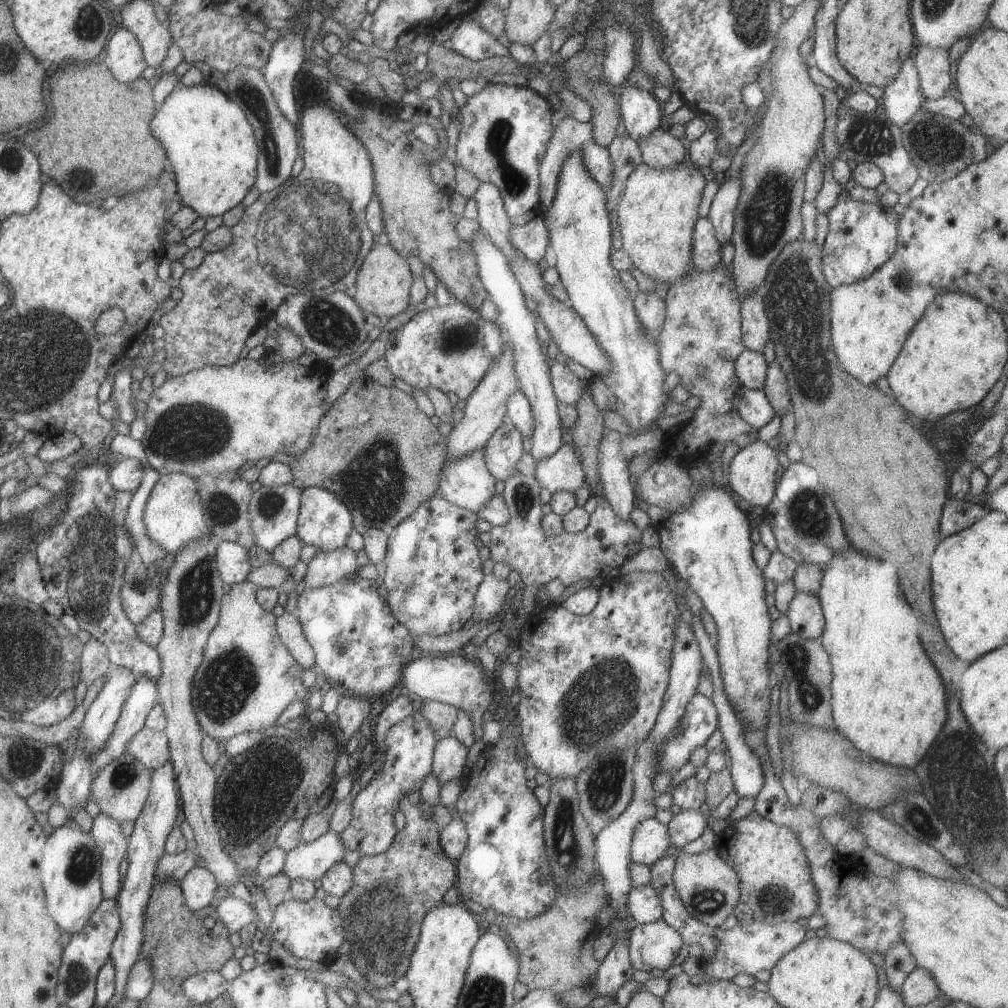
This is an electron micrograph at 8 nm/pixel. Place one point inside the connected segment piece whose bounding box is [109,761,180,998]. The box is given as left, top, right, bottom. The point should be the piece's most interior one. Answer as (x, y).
(146, 843)

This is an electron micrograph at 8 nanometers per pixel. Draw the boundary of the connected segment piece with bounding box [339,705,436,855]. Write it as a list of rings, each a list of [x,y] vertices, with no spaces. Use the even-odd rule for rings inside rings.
[[[417,705],[414,707],[411,716],[403,718],[403,720],[393,724],[393,726],[387,730],[384,739],[385,749],[387,750],[383,752],[381,758],[383,766],[381,766],[379,772],[374,774],[369,784],[355,796],[351,804],[351,821],[347,824],[347,828],[339,834],[341,844],[343,844],[343,848],[345,848],[346,851],[356,851],[359,855],[375,855],[385,852],[385,850],[391,846],[391,842],[393,842],[393,838],[397,833],[397,830],[393,827],[393,814],[398,810],[401,798],[403,798],[405,794],[411,794],[411,792],[420,790],[421,784],[424,783],[425,776],[431,773],[435,740],[436,737],[433,730],[429,728],[429,722],[419,714]]]

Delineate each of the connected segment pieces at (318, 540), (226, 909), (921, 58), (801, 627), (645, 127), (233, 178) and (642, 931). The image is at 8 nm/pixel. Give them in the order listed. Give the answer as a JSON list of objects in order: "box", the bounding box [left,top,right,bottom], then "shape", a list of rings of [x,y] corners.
[{"box":[296,487,352,550],"shape":[[[309,487],[301,491],[299,500],[296,536],[304,545],[319,550],[335,550],[345,545],[345,538],[352,529],[352,518],[347,506],[325,488]]]},{"box":[214,896,257,933],"shape":[[[227,896],[214,904],[217,920],[225,926],[227,932],[235,933],[247,924],[254,922],[257,907],[236,897]]]},{"box":[913,47,953,100],"shape":[[[916,47],[913,56],[924,99],[936,100],[948,96],[949,86],[953,85],[949,72],[948,49]]]},{"box":[784,590,824,639],"shape":[[[796,590],[784,615],[789,619],[792,633],[804,638],[820,639],[824,630],[824,617],[818,596]]]},{"box":[617,84,662,141],"shape":[[[624,84],[617,93],[621,131],[633,141],[645,138],[661,125],[662,103],[652,93]]]},{"box":[149,84,258,217],"shape":[[[197,84],[197,86],[179,86],[177,90],[173,90],[161,104],[161,108],[156,110],[156,114],[150,121],[149,129],[153,134],[153,137],[161,144],[166,158],[173,167],[174,182],[176,185],[176,192],[181,205],[192,209],[199,217],[211,217],[221,216],[228,210],[235,207],[243,200],[243,197],[253,187],[253,182],[256,178],[256,161],[258,156],[257,144],[253,134],[253,128],[249,125],[249,122],[245,119],[245,114],[241,111],[241,108],[237,104],[234,104],[226,94],[223,94],[217,88],[213,86],[207,86],[207,84]]]},{"box":[627,919,681,970],"shape":[[[662,919],[650,924],[635,924],[627,938],[628,958],[633,970],[669,969],[679,948],[681,936]]]}]

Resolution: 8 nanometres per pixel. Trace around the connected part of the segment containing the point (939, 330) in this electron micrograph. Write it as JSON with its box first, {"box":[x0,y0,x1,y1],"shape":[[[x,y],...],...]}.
{"box":[886,292,1007,423],"shape":[[[961,292],[937,294],[923,310],[921,318],[887,372],[886,381],[891,388],[893,398],[919,422],[937,423],[942,417],[955,411],[971,411],[985,398],[989,388],[997,382],[1007,361],[1007,332],[1001,316],[991,306],[970,298]]]}

